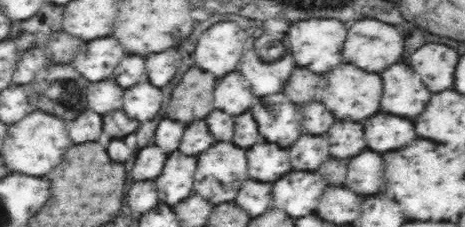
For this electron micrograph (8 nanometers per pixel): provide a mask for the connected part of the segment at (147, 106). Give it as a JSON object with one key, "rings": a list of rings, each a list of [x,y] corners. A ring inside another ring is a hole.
{"rings":[[[141,83],[141,85],[135,85],[135,87],[127,89],[123,99],[125,99],[123,111],[131,119],[145,121],[145,119],[151,119],[159,111],[161,91],[153,85],[149,85],[149,83]]]}

